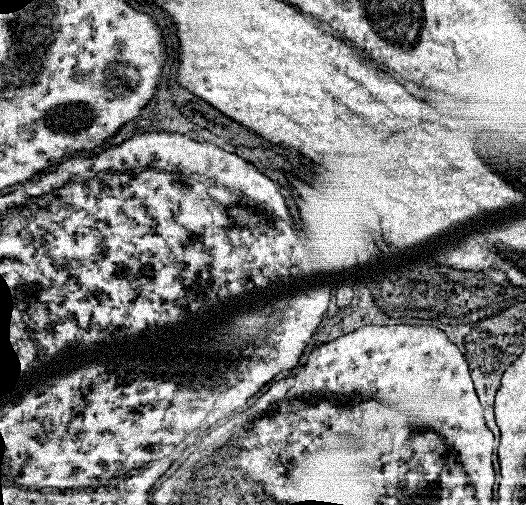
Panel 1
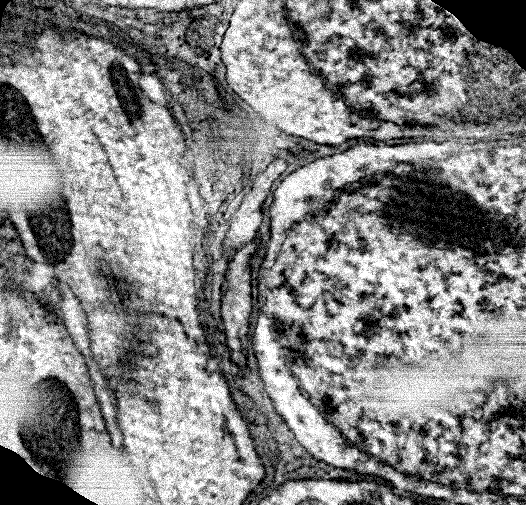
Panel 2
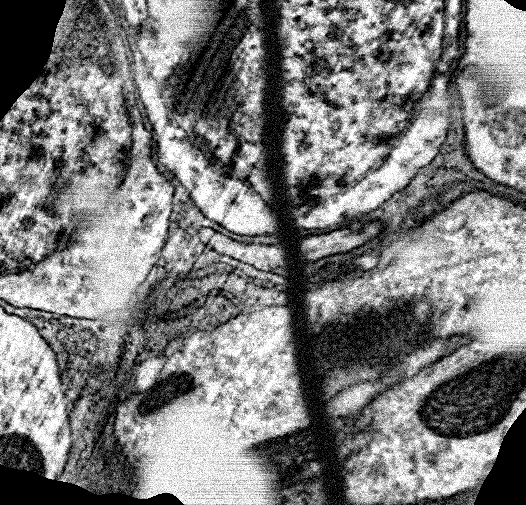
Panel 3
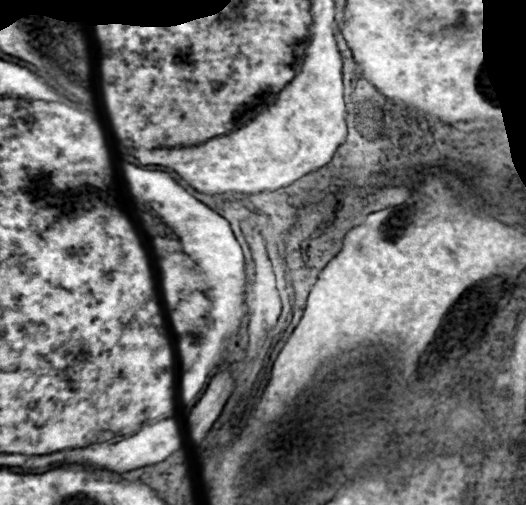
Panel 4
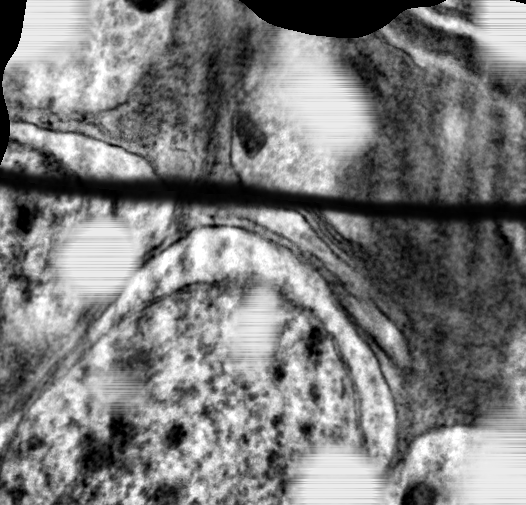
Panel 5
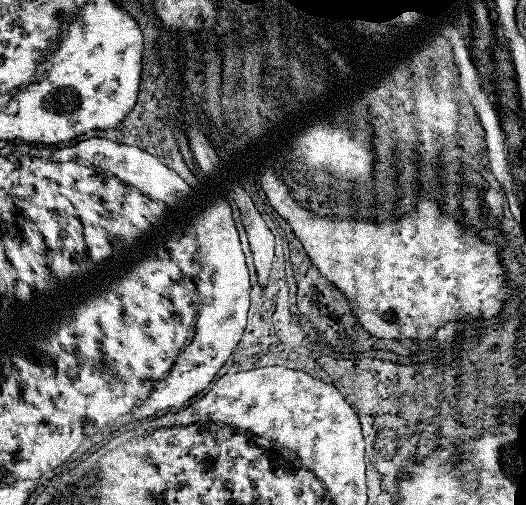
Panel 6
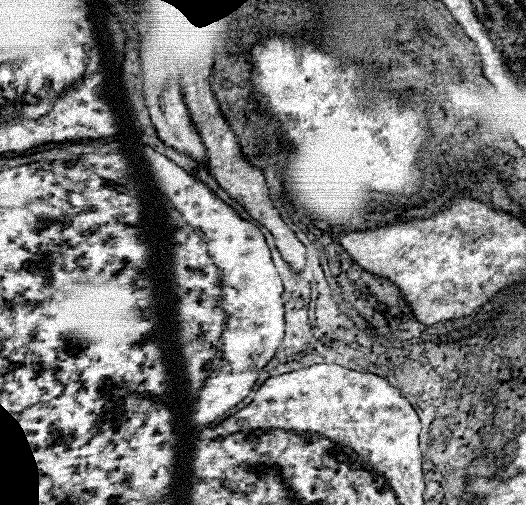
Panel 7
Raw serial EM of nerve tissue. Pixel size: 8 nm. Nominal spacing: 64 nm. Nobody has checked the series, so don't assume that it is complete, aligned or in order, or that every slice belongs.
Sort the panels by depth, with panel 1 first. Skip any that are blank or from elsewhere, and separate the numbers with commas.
1, 2, 3, 4, 5, 6, 7

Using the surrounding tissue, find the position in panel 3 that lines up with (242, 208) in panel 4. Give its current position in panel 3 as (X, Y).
(190, 229)

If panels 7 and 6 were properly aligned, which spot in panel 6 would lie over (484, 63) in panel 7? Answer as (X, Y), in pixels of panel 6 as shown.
(457, 73)

